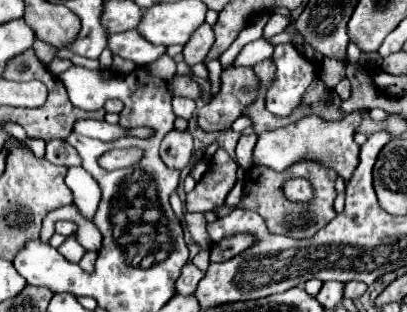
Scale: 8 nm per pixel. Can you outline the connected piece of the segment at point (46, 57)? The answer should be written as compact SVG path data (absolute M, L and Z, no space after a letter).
M36 38L36 41L34 42L33 48L35 50L37 58L45 66L48 66L49 63L54 59L55 53L57 51L55 47L52 47L51 45L48 45L43 41L40 41L38 38Z

